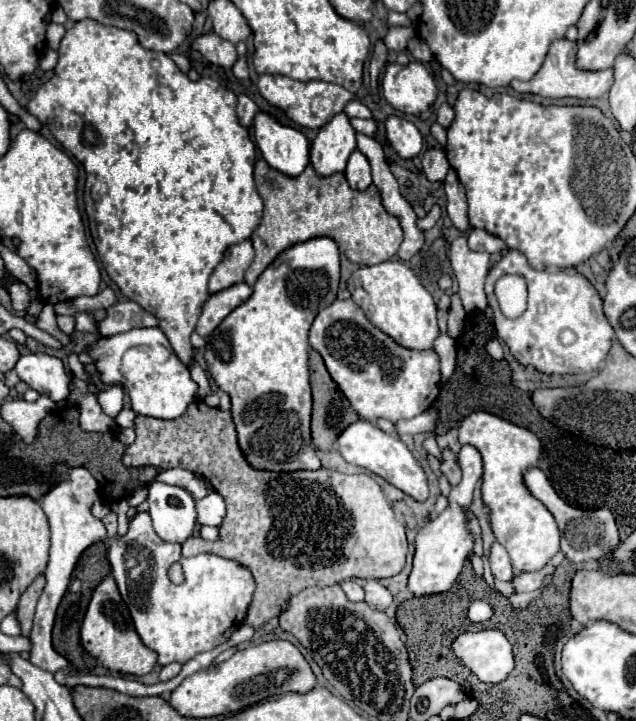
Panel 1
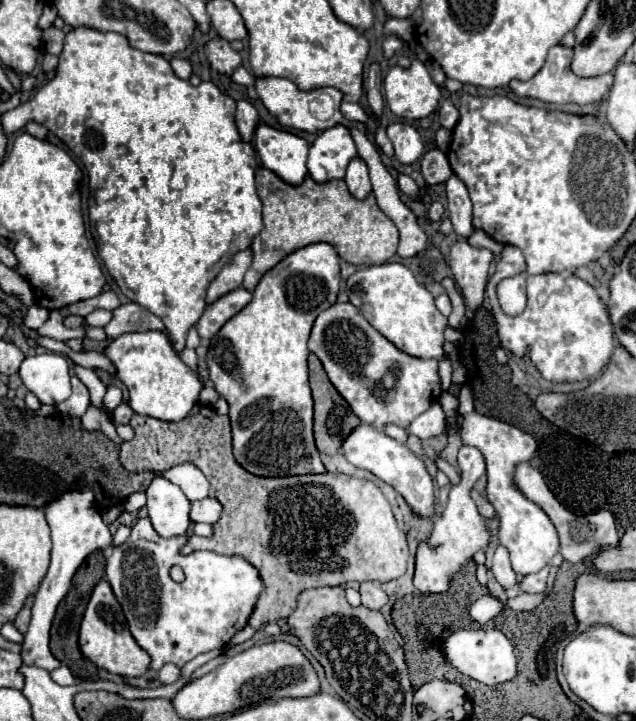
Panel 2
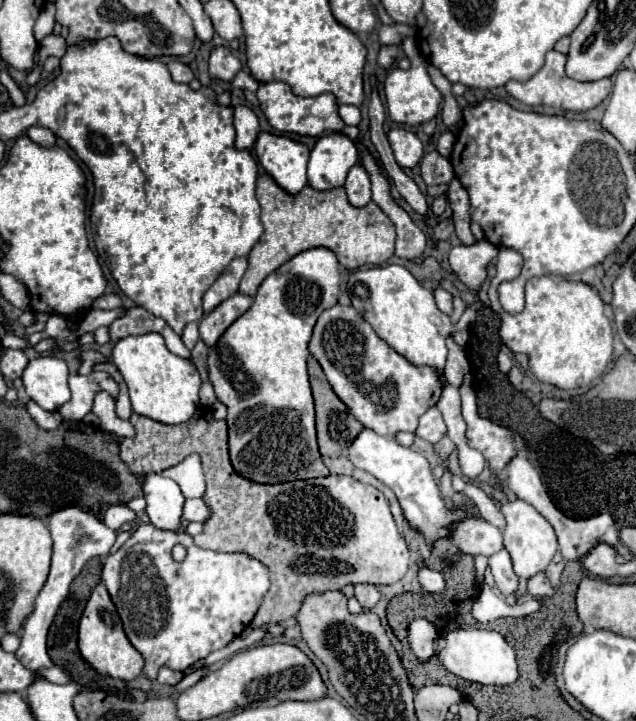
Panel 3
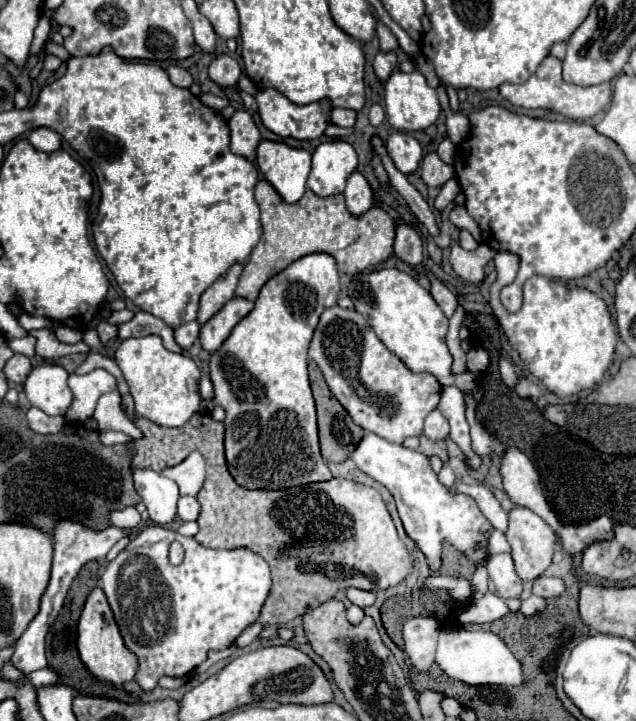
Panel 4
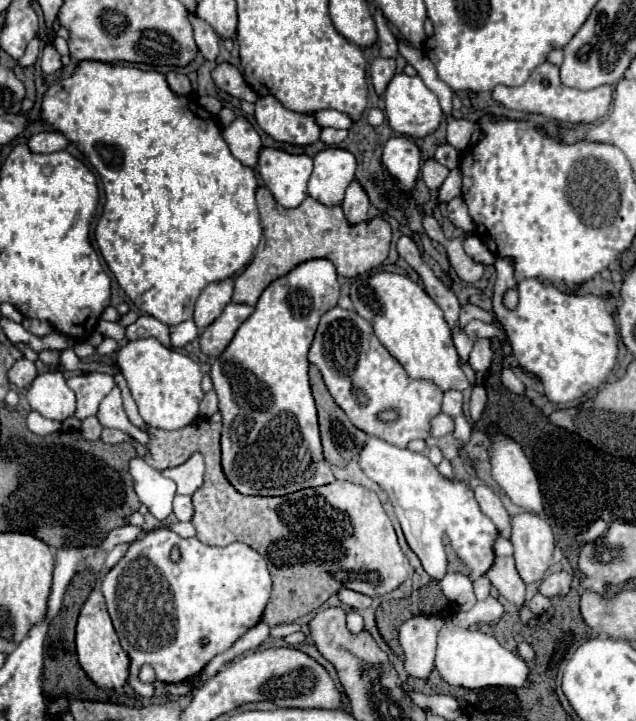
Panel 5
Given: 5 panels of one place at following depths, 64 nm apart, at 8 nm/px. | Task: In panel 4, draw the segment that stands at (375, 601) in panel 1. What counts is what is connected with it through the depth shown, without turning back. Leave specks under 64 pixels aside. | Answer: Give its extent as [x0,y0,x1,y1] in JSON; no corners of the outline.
[346,588,376,608]

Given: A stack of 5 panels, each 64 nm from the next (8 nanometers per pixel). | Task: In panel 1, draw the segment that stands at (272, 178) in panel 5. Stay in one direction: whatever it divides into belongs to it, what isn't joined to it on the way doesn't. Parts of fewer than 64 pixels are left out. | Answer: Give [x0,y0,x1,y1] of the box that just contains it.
[254,112,310,178]

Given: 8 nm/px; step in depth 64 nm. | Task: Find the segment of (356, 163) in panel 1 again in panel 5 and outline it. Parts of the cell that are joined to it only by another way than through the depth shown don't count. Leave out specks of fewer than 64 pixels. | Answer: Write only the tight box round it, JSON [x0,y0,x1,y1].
[342,182,370,224]

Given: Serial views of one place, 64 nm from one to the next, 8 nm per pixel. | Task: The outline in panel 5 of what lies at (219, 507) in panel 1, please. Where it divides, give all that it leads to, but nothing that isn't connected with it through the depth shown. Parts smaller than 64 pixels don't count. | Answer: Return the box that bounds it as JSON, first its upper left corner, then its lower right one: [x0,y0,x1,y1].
[172,496,192,520]

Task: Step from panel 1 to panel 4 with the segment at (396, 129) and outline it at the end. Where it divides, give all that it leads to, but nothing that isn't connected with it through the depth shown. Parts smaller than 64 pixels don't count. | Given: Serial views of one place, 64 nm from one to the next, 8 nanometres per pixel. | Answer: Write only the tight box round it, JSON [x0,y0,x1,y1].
[386,132,422,174]

